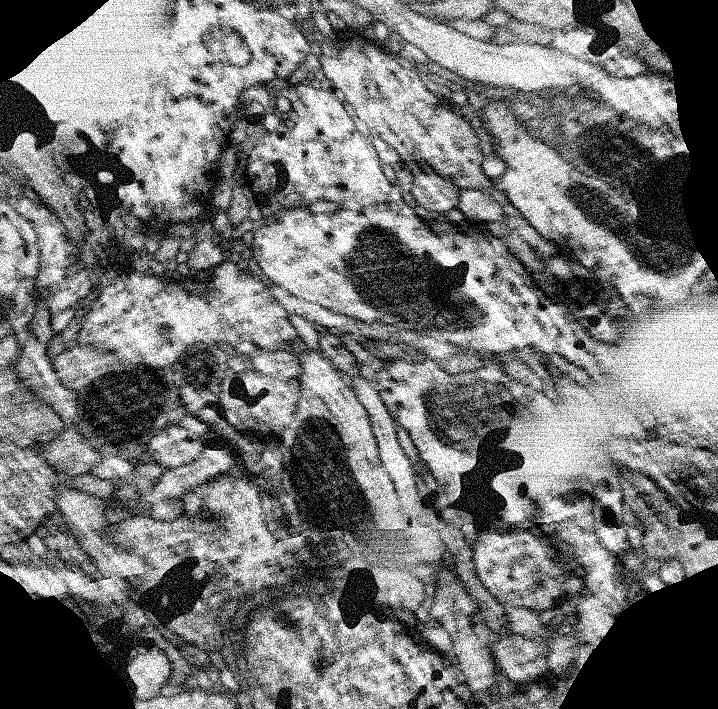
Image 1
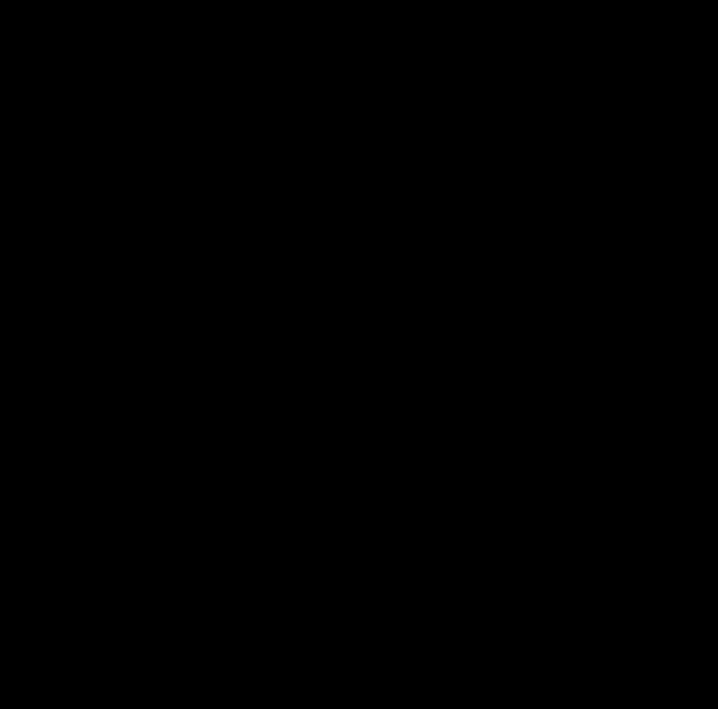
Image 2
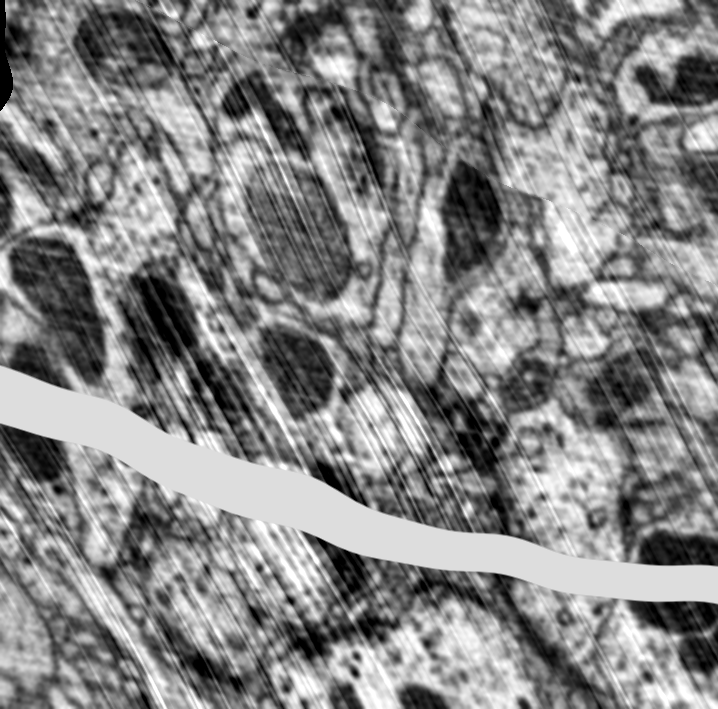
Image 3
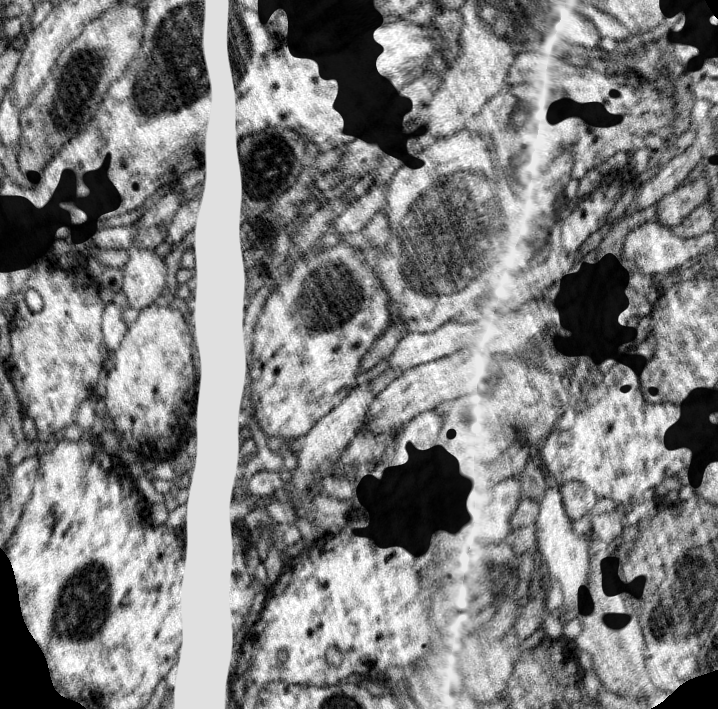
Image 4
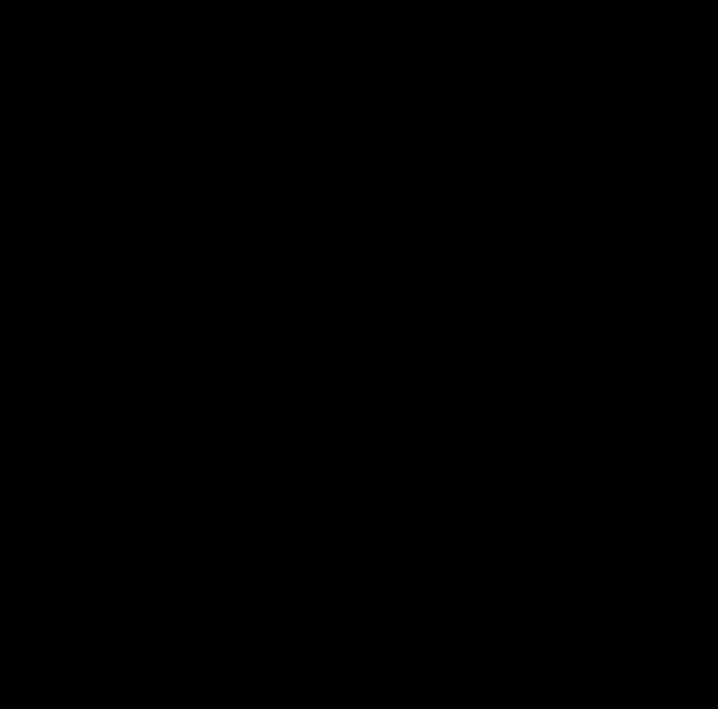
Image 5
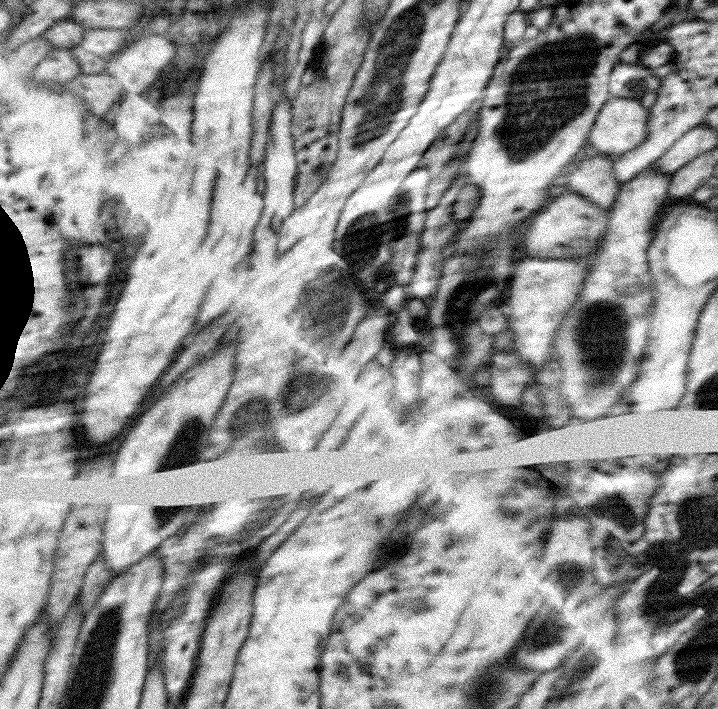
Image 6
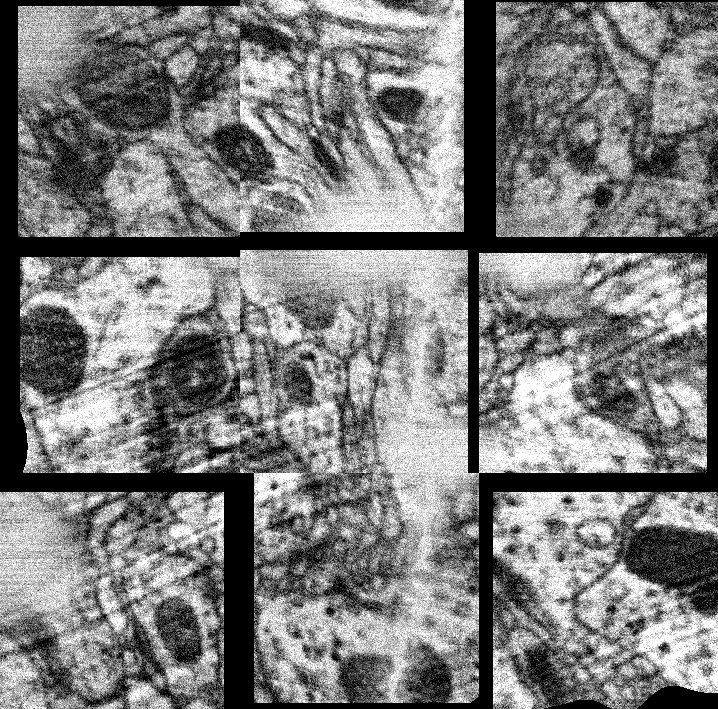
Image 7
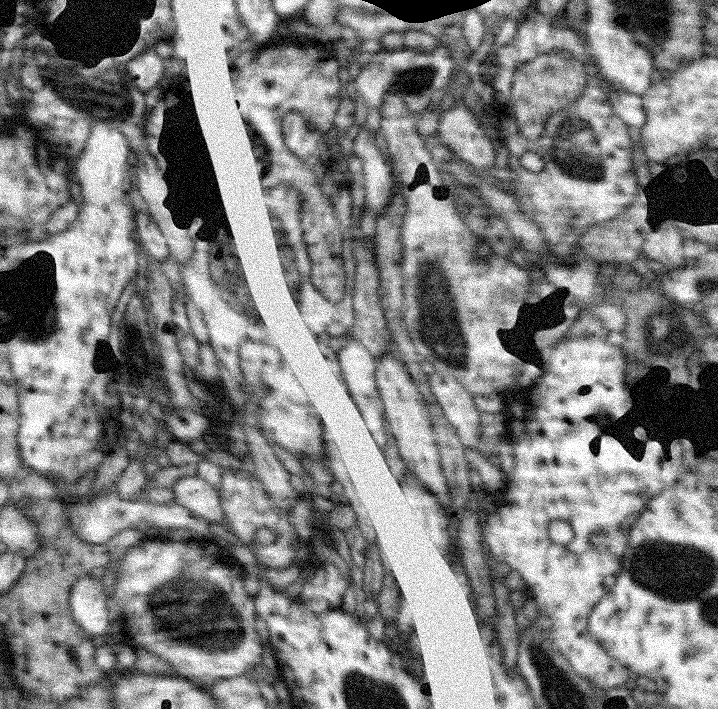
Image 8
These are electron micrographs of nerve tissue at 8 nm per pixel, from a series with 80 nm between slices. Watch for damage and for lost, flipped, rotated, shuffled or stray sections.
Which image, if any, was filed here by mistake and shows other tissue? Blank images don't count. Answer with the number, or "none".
6

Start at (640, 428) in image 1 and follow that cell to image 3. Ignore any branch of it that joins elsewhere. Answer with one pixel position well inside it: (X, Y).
(183, 180)

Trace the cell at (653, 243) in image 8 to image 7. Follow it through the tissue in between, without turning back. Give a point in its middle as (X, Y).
(641, 232)

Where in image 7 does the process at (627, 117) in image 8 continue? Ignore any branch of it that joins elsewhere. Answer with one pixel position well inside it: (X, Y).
(635, 74)

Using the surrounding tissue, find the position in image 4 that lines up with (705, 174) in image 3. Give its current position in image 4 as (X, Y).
(694, 574)

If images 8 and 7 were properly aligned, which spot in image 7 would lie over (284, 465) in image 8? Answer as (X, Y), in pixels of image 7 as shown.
(292, 460)

